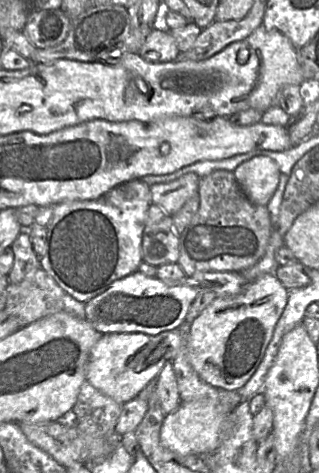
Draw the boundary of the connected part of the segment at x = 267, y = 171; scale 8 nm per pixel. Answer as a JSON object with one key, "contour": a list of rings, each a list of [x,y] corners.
{"contour":[[[256,156],[233,171],[246,197],[256,205],[266,206],[274,195],[281,172],[277,163],[267,156]]]}

